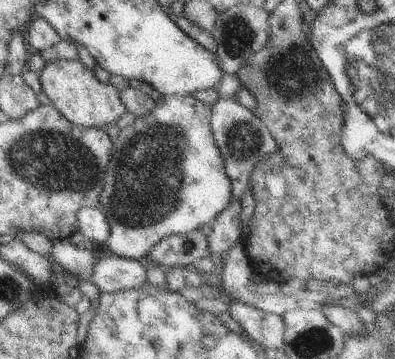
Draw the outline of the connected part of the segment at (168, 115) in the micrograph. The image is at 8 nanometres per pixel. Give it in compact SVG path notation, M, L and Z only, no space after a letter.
M166 94L151 112L122 128L113 140L113 155L104 173L99 207L107 217L109 236L103 251L145 261L151 247L164 236L200 230L224 211L231 201L232 182L225 170L224 156L211 130L213 108L192 96Z

